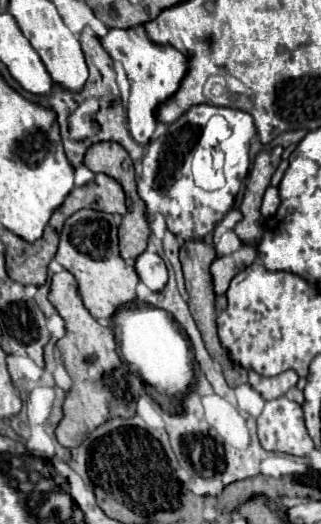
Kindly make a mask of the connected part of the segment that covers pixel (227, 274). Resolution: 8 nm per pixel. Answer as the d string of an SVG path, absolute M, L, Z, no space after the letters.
M244 244L240 250L228 254L228 256L218 256L214 264L210 266L210 274L214 280L214 292L224 294L230 286L230 280L246 266L250 266L256 260L256 248Z

